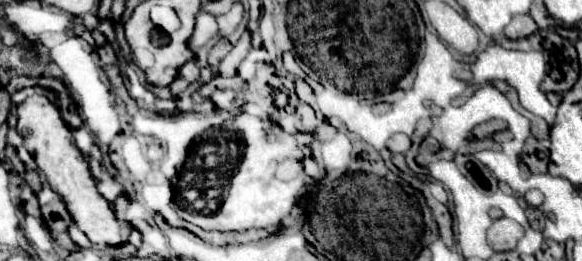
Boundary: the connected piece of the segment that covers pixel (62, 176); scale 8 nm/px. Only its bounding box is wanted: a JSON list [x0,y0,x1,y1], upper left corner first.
[16,95,132,245]

